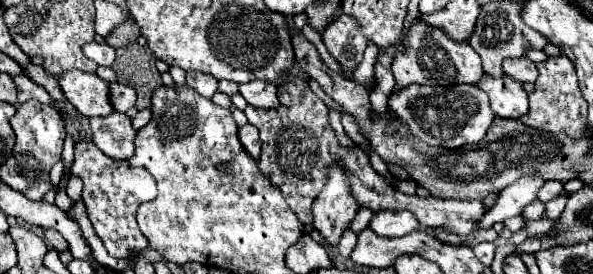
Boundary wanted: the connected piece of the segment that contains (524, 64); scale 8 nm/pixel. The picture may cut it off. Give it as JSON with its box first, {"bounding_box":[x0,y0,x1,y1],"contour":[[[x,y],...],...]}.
{"bounding_box":[503,57,537,83],"contour":[[[527,57],[517,59],[505,59],[503,69],[509,77],[513,77],[519,83],[535,83],[537,81],[537,67]]]}

